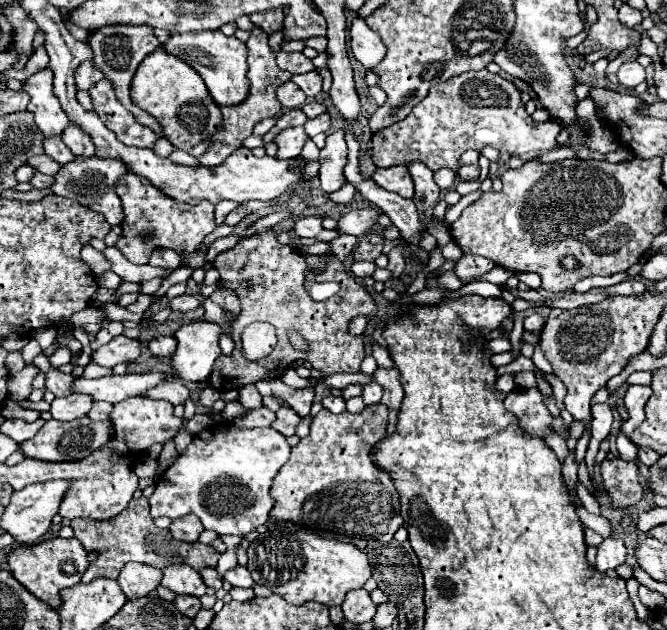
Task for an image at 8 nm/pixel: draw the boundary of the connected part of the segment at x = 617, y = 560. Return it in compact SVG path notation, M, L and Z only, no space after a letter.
M606 538L598 546L598 556L596 556L596 568L600 572L614 570L616 566L626 562L626 546L618 538Z

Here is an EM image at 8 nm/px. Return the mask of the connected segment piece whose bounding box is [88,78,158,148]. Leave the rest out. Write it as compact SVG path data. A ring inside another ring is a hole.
M106 78L96 82L88 92L92 98L94 112L102 118L106 128L118 136L122 144L136 148L154 148L158 136L148 126L138 124L136 118L124 106L120 106L114 96L112 84Z

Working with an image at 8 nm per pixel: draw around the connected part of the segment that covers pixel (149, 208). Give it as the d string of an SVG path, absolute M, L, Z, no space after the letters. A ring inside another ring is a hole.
M130 172L118 178L114 190L122 200L122 212L124 212L124 220L120 224L122 234L116 242L116 248L132 264L148 264L148 258L154 248L170 248L178 254L190 254L202 244L202 240L216 226L214 206L210 202L200 202L198 206L172 202L170 198L164 198L164 194L160 194L160 190L156 190L156 186L152 186L146 178L134 176ZM146 228L154 230L152 242L140 242L140 234L144 234Z

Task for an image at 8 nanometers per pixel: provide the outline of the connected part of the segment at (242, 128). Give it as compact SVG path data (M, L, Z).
M254 28L250 32L250 40L246 42L246 46L248 46L248 80L250 80L248 96L240 104L220 106L222 130L212 134L208 150L202 156L198 156L198 162L202 166L220 166L234 150L238 150L242 146L244 138L248 138L252 134L256 122L260 122L262 118L268 118L268 116L280 116L282 114L282 106L276 98L276 88L280 84L284 84L286 80L290 80L290 74L284 74L284 70L280 70L276 66L276 58L274 58L276 54L268 46L268 36L260 28Z

